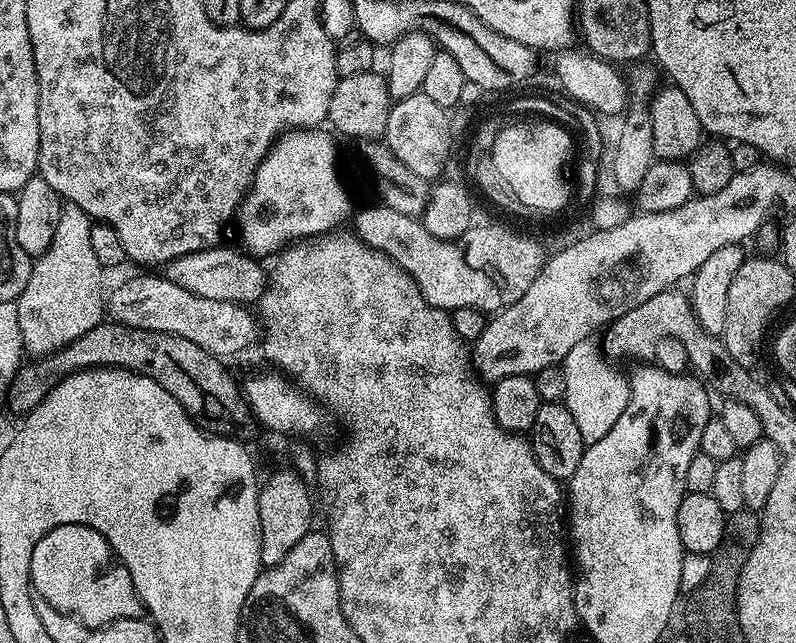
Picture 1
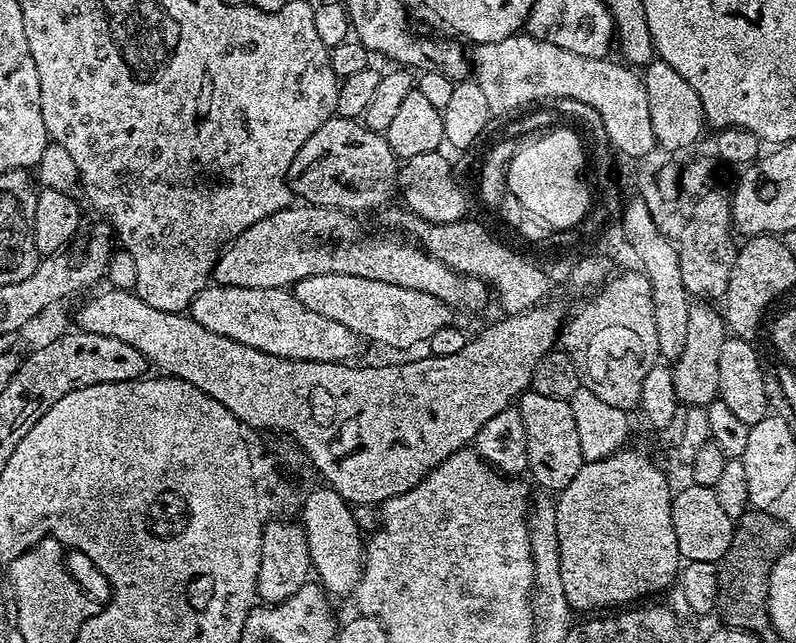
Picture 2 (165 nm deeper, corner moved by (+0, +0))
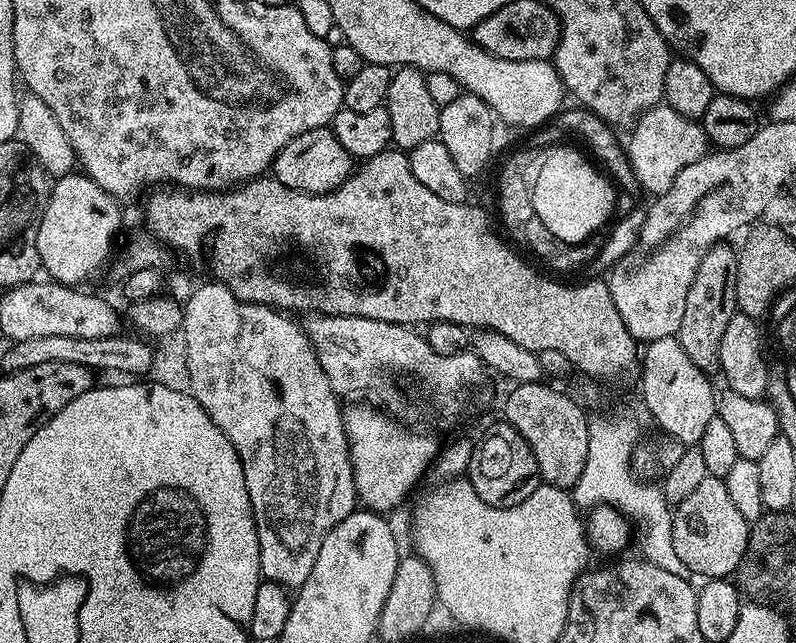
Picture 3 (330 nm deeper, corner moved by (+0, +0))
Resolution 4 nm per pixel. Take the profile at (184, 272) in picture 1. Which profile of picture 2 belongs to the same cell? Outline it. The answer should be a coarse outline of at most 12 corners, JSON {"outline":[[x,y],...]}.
{"outline":[[314,274],[306,310],[384,348],[427,345],[456,309],[432,294]]}

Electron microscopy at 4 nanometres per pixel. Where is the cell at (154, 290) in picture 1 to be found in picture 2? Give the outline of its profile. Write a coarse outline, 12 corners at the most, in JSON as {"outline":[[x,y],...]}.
{"outline":[[213,283],[190,315],[291,360],[352,362],[361,337],[288,288]]}

